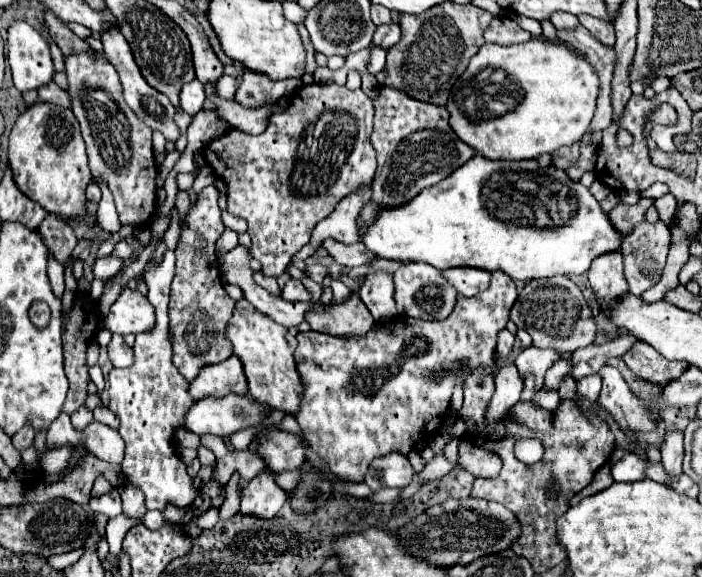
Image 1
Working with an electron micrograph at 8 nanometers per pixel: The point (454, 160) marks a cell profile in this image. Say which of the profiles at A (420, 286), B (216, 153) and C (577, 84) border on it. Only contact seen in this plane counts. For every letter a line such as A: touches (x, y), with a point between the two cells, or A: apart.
A: apart
B: touches (371, 141)
C: touches (457, 134)

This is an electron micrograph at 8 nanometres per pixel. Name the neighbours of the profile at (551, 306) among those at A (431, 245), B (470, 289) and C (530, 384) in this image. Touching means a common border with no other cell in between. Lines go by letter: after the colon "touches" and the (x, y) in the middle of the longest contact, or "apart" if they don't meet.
A: touches (548, 276)
B: apart
C: touches (548, 349)

